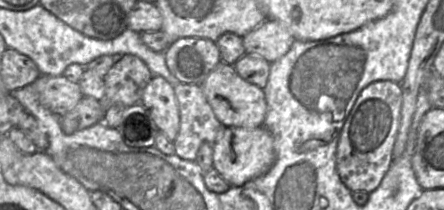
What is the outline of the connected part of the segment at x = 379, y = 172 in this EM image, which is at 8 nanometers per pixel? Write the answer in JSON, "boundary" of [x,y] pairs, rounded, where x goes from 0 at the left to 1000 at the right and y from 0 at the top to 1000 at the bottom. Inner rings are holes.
{"boundary":[[[845,386],[806,457],[773,600],[757,719],[761,829],[793,914],[815,905],[836,919],[856,881],[885,762],[903,510],[903,400],[885,386]]]}

